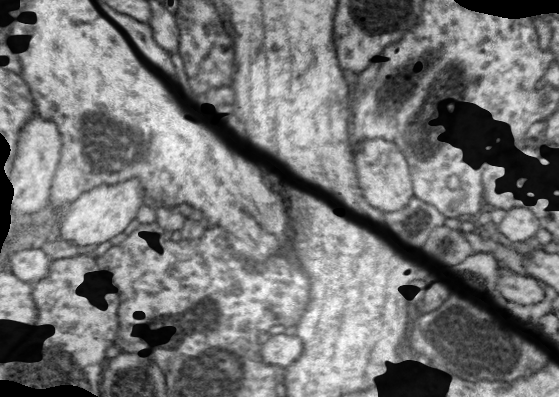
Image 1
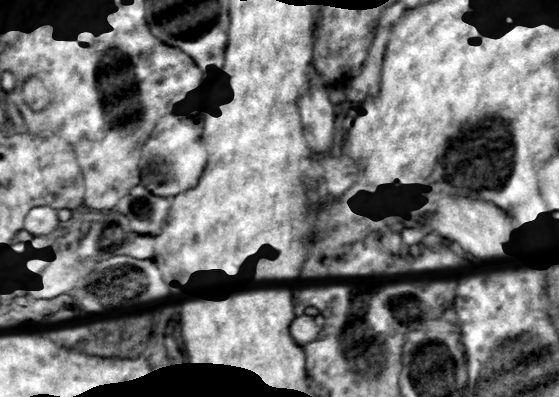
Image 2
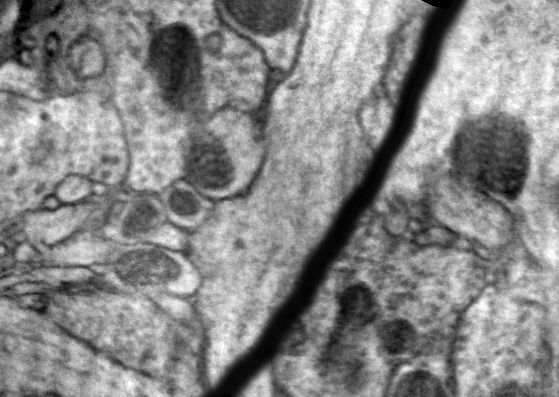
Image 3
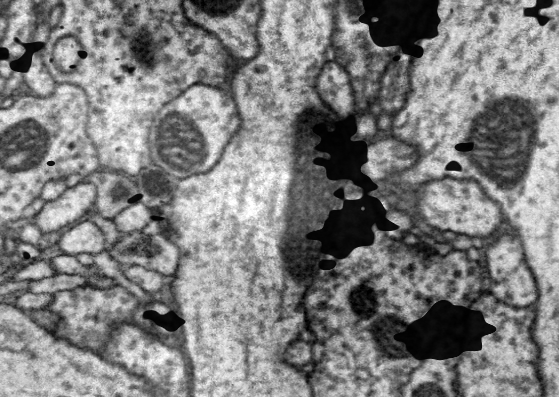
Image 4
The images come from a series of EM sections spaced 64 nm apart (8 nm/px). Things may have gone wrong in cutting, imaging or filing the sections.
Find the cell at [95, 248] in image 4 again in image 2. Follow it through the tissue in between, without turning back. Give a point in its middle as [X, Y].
[62, 276]

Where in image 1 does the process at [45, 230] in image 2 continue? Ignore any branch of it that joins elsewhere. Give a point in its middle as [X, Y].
[518, 225]

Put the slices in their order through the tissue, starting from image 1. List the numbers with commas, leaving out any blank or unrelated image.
1, 2, 3, 4

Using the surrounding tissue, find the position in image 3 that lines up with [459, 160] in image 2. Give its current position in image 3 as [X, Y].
[467, 160]

